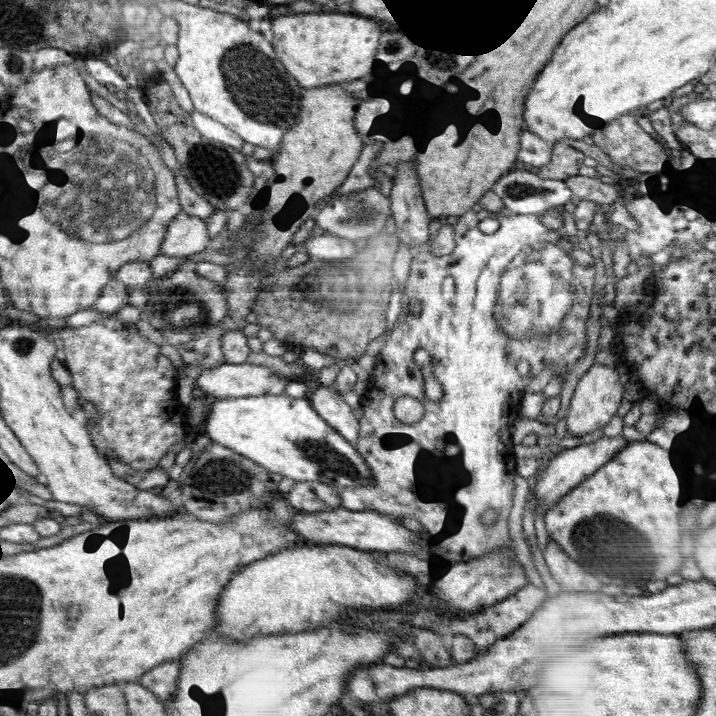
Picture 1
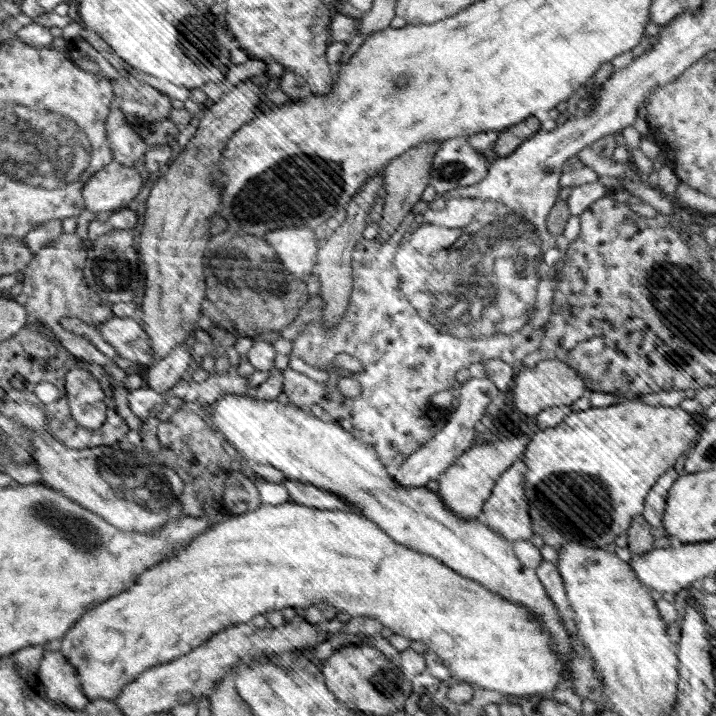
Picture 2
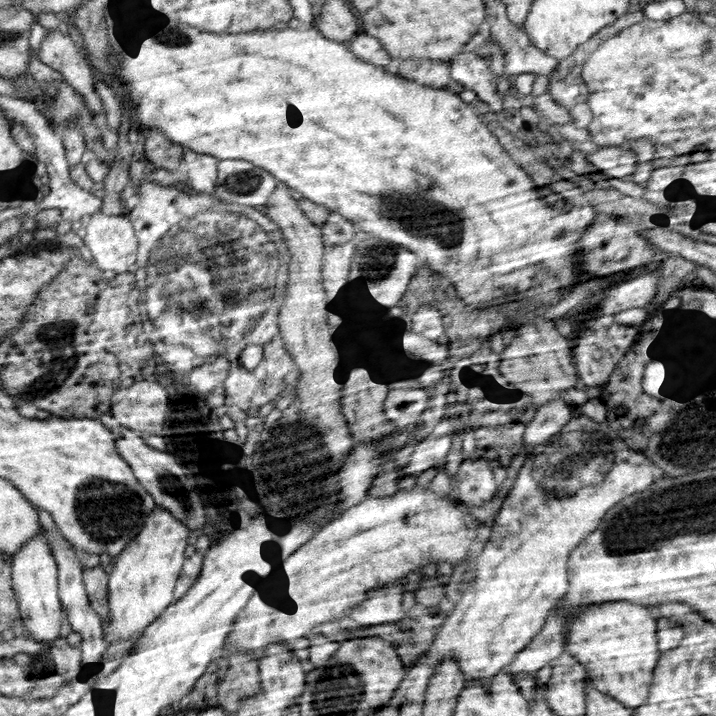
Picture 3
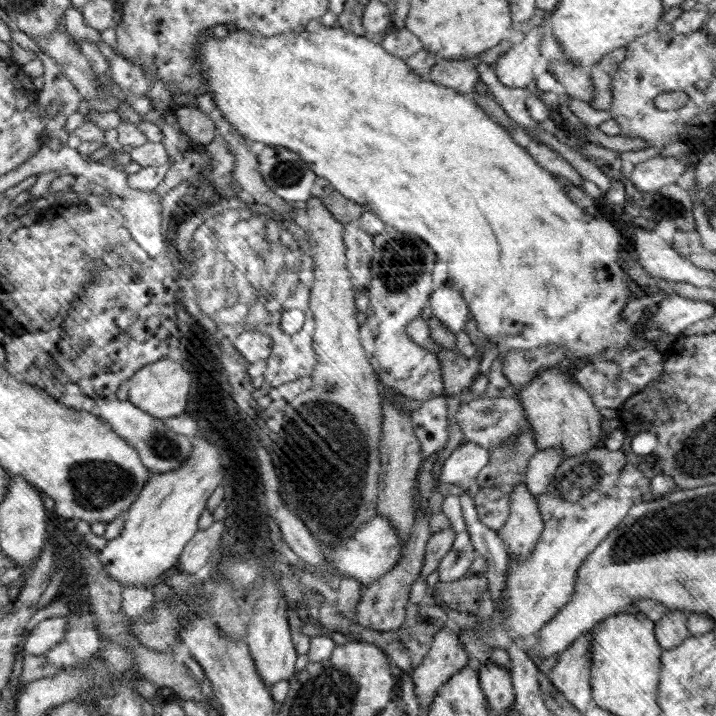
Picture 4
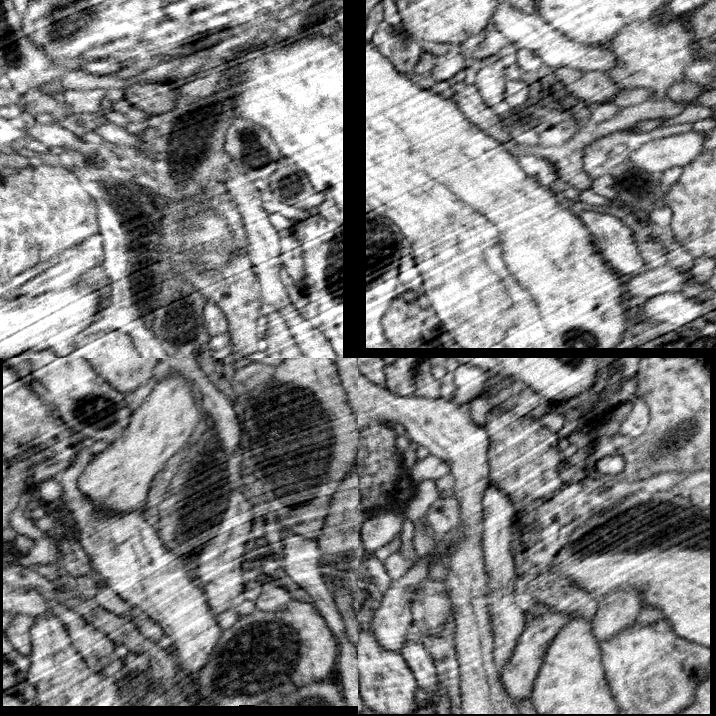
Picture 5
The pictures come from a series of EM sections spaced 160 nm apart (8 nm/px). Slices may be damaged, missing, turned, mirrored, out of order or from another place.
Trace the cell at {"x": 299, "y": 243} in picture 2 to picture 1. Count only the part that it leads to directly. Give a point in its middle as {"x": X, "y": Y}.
{"x": 323, "y": 245}

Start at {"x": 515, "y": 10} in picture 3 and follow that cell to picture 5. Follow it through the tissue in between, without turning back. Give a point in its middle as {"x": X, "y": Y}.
{"x": 490, "y": 82}

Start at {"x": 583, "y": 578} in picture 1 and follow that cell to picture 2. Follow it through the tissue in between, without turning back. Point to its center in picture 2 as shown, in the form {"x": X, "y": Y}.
{"x": 507, "y": 511}

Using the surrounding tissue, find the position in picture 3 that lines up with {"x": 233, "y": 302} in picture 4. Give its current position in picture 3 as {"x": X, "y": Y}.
{"x": 200, "y": 318}

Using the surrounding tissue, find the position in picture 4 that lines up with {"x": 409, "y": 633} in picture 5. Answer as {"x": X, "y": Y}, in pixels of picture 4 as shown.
{"x": 471, "y": 635}

